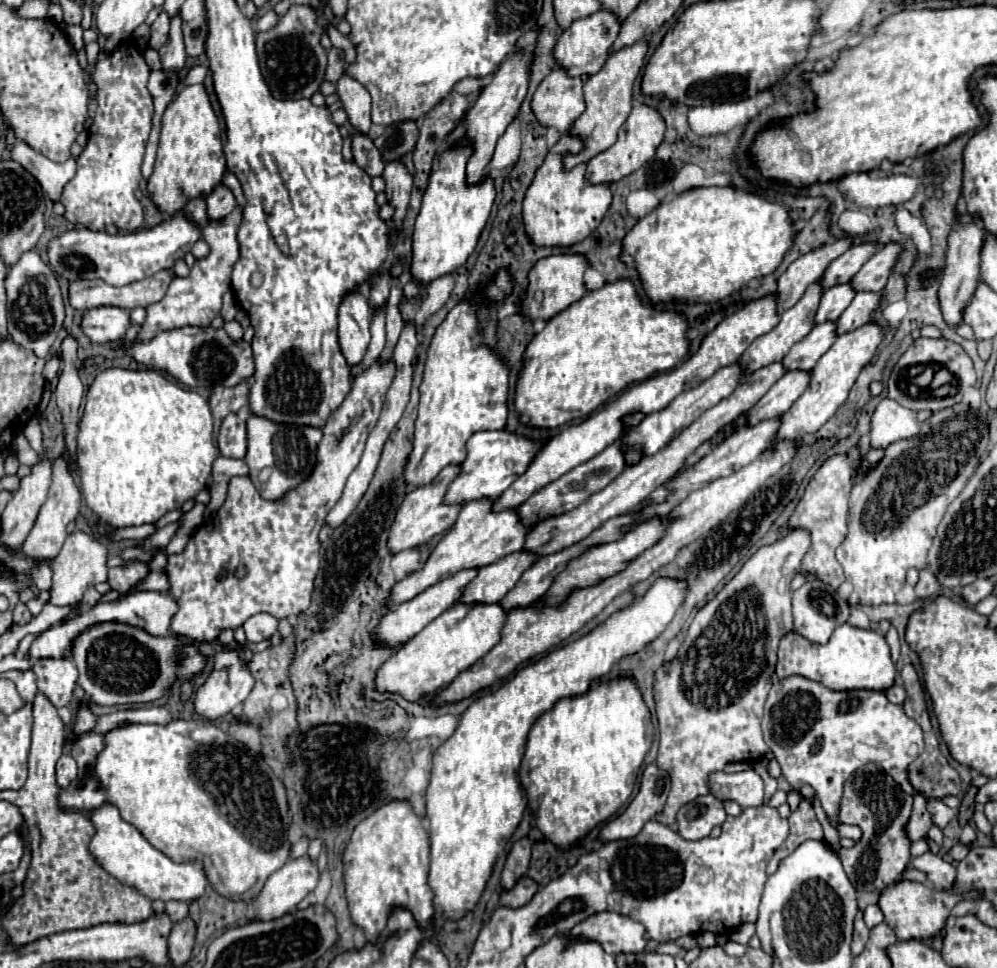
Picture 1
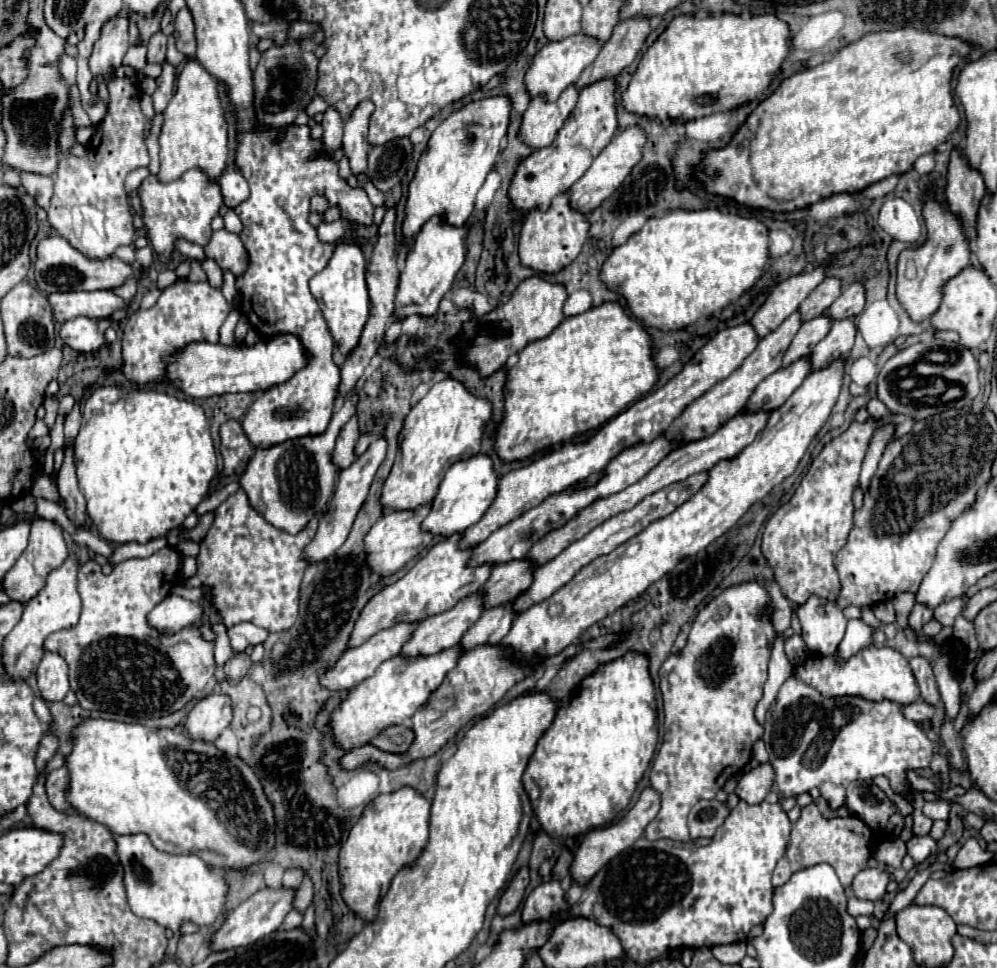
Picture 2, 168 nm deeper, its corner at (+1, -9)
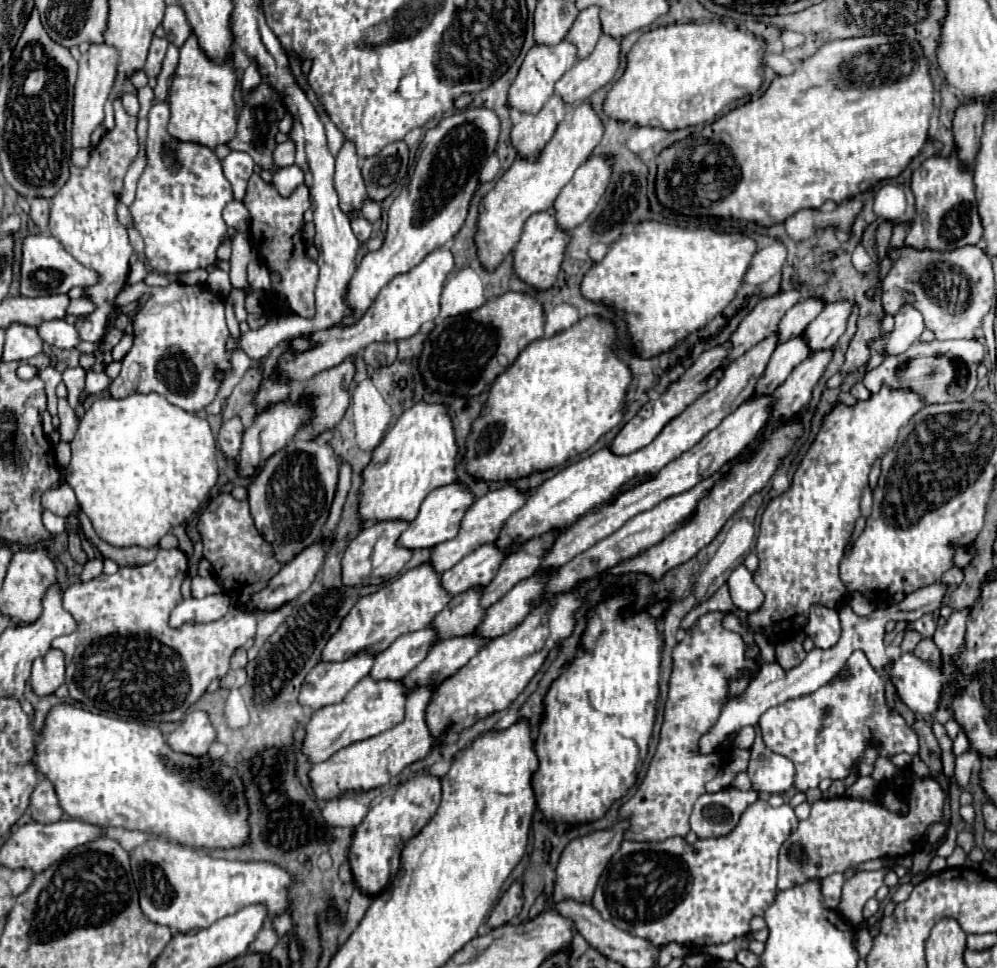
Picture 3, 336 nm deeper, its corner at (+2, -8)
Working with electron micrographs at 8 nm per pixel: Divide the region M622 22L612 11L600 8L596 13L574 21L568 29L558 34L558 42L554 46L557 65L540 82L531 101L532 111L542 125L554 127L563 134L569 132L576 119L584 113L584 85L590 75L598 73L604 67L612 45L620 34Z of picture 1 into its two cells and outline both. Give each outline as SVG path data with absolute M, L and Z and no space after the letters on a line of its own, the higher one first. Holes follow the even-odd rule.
M600 8L588 17L574 21L568 29L558 34L558 42L554 46L556 64L566 68L570 77L598 73L611 54L612 45L620 34L622 22L623 20L620 20L615 13L604 8Z
M555 65L536 88L531 108L545 127L554 127L561 134L569 132L586 109L583 88L588 75L570 77L566 68Z

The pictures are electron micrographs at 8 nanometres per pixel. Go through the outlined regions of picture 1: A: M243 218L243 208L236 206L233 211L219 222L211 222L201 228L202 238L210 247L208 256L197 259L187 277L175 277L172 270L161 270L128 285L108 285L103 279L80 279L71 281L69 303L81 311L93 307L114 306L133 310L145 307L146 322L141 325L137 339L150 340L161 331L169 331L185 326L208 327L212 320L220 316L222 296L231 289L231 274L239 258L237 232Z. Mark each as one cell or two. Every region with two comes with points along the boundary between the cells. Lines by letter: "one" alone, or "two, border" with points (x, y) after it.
A: two, border (174, 277), (168, 284), (167, 291), (163, 296), (158, 301), (152, 302), (145, 307)

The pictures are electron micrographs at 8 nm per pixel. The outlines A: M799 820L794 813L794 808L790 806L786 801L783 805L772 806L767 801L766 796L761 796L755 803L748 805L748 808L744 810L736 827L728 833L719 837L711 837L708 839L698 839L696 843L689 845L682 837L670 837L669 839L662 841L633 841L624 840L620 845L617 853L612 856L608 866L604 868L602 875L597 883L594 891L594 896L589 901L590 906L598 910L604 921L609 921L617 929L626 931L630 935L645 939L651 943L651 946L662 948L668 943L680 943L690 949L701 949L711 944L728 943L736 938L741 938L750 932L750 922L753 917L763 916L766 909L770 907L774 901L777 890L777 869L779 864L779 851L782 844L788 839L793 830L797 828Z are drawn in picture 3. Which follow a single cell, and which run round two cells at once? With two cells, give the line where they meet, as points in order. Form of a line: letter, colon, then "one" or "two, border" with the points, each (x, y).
A: one

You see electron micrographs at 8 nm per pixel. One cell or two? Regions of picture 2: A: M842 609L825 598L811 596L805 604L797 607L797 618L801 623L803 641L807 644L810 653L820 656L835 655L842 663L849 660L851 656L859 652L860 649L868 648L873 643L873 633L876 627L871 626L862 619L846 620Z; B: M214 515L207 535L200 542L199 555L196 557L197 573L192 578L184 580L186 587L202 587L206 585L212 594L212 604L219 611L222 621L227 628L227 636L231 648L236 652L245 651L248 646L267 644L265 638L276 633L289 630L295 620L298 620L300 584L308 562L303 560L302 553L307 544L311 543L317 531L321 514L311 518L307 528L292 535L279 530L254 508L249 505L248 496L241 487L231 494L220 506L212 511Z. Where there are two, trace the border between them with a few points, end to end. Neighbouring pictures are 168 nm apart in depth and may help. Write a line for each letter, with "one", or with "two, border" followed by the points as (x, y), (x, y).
A: two, border (847, 620), (844, 634), (836, 646), (835, 654)
B: two, border (227, 629), (234, 623), (250, 621), (264, 627), (271, 635)

